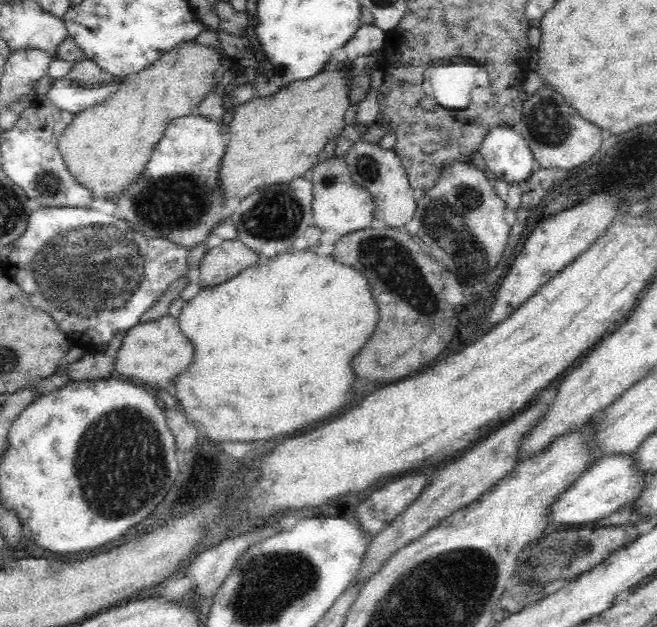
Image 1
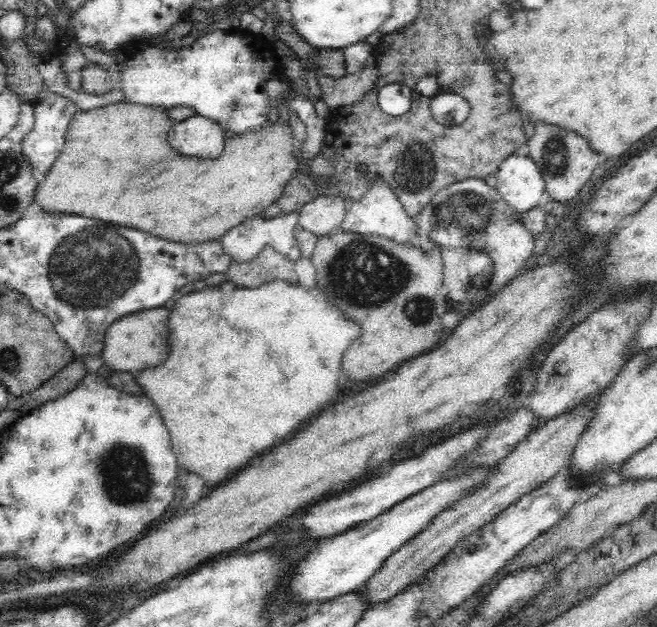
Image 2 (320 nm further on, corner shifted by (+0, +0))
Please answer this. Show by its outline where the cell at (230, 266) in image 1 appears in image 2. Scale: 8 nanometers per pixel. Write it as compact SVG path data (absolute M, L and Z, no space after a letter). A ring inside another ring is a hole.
M264 247L260 254L247 263L232 262L226 272L227 282L244 288L258 288L267 281L285 280L298 284L296 264L272 247Z

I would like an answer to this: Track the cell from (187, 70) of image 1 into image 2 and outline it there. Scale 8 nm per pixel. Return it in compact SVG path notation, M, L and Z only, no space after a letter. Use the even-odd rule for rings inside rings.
M126 100L96 107L89 111L76 111L67 128L63 150L54 160L49 171L46 172L42 184L37 184L34 190L33 207L46 210L46 212L82 212L82 216L94 216L98 220L106 220L112 224L126 224L126 228L142 228L142 232L154 232L154 236L166 236L166 240L180 240L180 242L213 241L220 239L230 228L242 224L247 218L264 213L265 208L280 198L286 182L292 178L292 174L296 172L296 166L299 164L292 156L292 132L290 132L288 124L280 124L280 122L278 124L264 124L258 130L234 135L234 138L225 140L222 154L214 160L187 158L174 151L167 142L167 134L172 125L168 115L166 115L165 108L158 105L149 107L132 104Z

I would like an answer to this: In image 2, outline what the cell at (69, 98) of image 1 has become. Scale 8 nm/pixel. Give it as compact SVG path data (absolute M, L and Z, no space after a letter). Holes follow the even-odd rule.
M213 30L209 34L196 39L190 48L183 47L182 50L170 50L162 52L158 48L150 48L142 54L136 54L134 60L125 62L122 71L122 90L125 99L132 104L144 106L158 105L165 109L174 107L190 107L194 114L205 116L221 125L223 132L233 132L235 135L258 130L269 119L269 114L277 112L280 105L288 107L302 122L306 124L306 142L302 148L303 158L312 159L321 147L322 134L325 131L326 121L316 115L314 105L308 101L302 90L292 90L288 80L289 75L280 72L280 65L273 48L273 41L266 39L262 34L254 34L240 30L225 32Z

